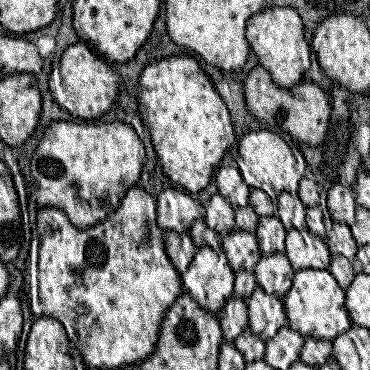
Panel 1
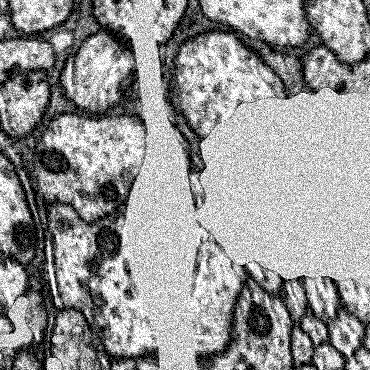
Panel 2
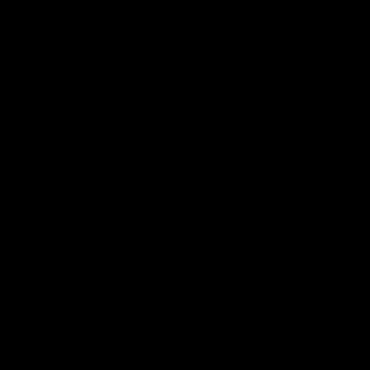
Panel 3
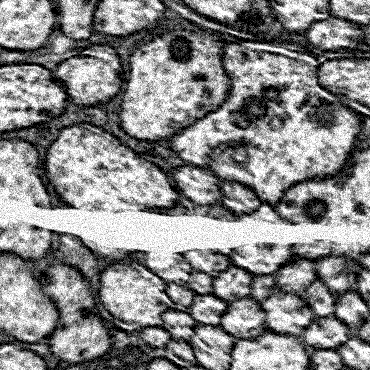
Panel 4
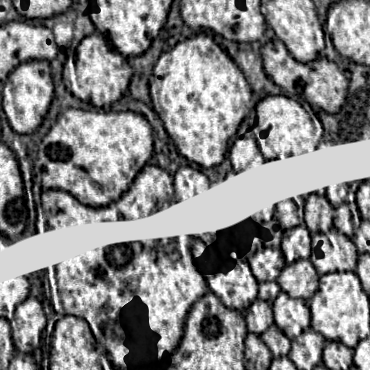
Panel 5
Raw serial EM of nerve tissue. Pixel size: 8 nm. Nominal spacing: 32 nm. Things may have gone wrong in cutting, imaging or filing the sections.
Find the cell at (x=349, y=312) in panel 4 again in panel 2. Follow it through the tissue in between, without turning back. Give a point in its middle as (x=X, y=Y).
(x=330, y=363)

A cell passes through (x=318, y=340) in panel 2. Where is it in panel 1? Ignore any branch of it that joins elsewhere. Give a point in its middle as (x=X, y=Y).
(x=250, y=346)

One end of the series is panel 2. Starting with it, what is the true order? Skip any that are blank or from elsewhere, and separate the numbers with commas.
2, 1, 5, 4

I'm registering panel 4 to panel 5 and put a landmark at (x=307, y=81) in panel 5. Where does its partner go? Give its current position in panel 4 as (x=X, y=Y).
(x=79, y=320)

